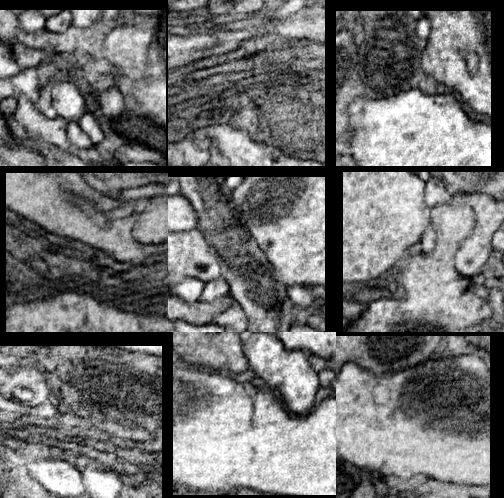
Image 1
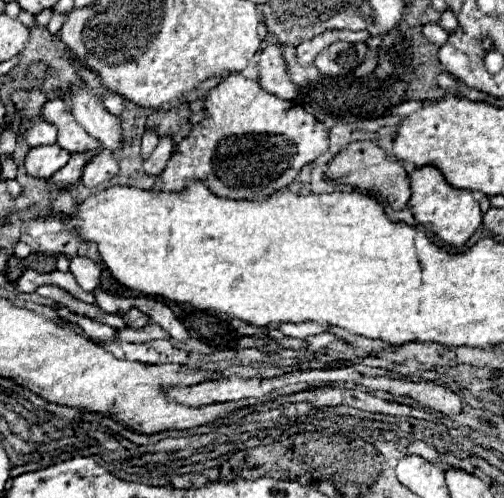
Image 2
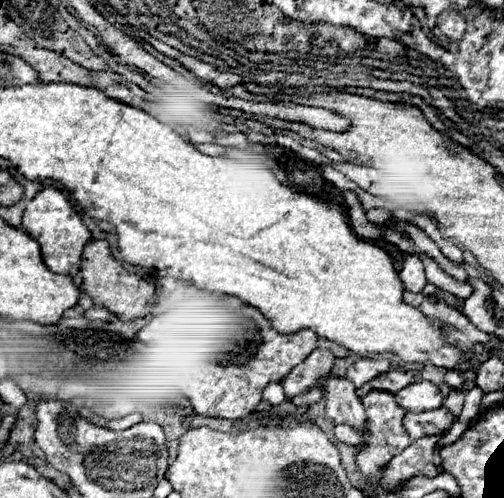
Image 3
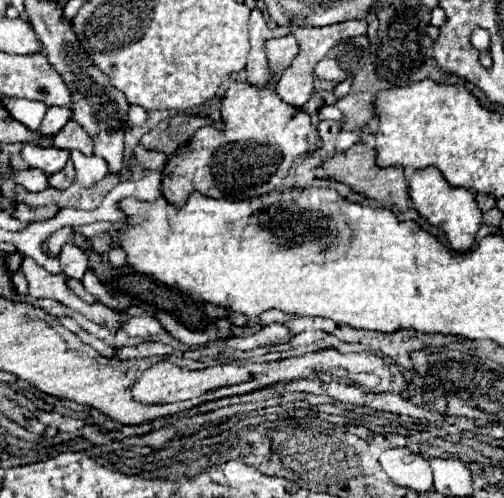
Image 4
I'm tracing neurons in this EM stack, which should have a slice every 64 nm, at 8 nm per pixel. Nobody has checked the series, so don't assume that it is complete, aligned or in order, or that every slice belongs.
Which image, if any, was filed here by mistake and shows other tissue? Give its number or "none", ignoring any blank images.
none

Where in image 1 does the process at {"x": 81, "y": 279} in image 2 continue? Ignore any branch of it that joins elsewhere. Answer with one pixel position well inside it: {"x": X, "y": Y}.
{"x": 69, "y": 102}

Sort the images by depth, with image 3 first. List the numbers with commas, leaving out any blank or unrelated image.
3, 2, 4, 1

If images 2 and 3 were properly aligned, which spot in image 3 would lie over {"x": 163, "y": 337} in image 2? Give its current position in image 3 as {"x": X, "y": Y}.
{"x": 364, "y": 194}

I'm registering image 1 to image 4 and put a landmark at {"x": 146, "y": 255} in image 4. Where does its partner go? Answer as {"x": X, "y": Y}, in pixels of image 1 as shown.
{"x": 144, "y": 99}

